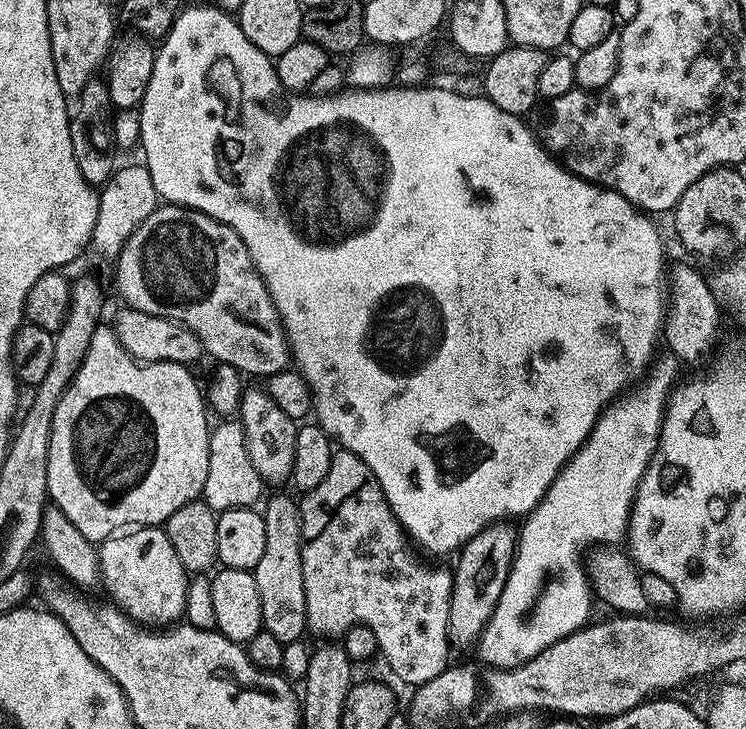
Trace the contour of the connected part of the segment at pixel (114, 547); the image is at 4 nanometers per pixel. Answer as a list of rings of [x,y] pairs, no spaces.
[[[140,526],[109,536],[98,551],[103,585],[108,586],[125,616],[144,626],[168,626],[183,617],[190,576],[178,562],[163,527]]]

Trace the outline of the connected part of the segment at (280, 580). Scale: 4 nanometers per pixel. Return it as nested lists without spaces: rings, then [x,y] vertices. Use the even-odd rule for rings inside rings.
[[[288,496],[267,497],[262,508],[266,526],[266,550],[258,558],[254,575],[258,582],[258,594],[262,598],[263,631],[274,634],[283,644],[301,639],[308,626],[306,614],[306,590],[302,578],[302,530],[300,529],[300,506]]]

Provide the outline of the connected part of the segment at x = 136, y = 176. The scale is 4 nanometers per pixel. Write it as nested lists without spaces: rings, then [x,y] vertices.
[[[144,164],[121,165],[114,171],[111,179],[103,185],[99,198],[98,218],[88,248],[98,259],[114,262],[124,249],[125,242],[158,207],[160,199],[154,190],[153,179],[150,178],[147,165]]]

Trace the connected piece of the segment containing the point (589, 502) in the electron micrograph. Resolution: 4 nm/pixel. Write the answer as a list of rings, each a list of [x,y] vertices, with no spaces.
[[[652,380],[629,400],[621,399],[606,408],[588,435],[587,442],[569,458],[568,465],[556,476],[540,505],[523,517],[521,524],[524,525],[518,528],[516,556],[512,559],[506,586],[478,641],[480,656],[488,663],[489,669],[520,667],[548,646],[589,623],[594,593],[586,571],[586,553],[593,546],[619,545],[616,543],[627,537],[629,517],[636,492],[640,489],[640,480],[660,446],[660,431],[664,426],[664,409],[669,395],[670,387],[666,381]]]

